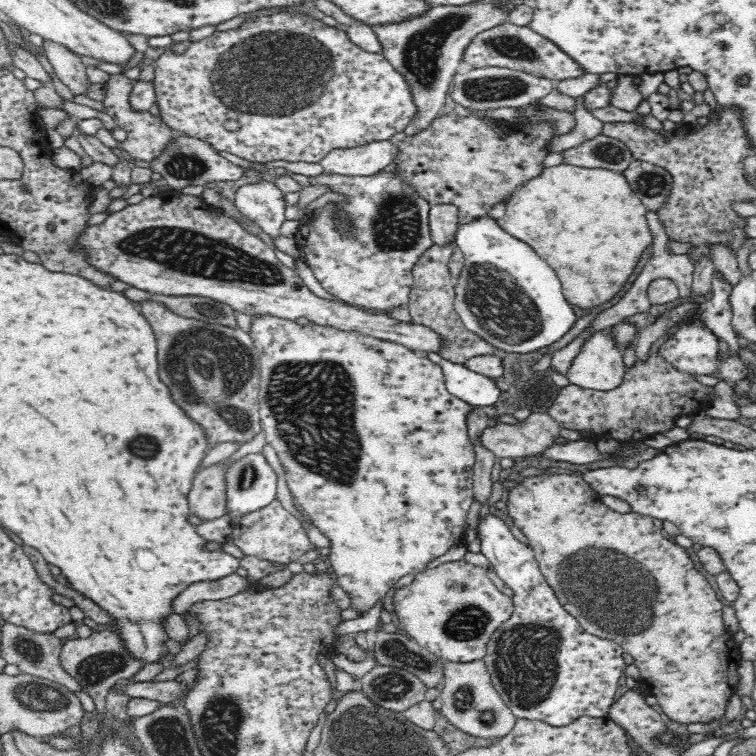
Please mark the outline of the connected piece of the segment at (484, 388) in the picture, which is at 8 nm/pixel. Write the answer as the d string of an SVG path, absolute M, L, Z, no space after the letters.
M437 352L424 354L442 367L448 393L465 403L476 406L492 406L501 397L501 391L493 378L468 370L464 364L454 364L438 356Z

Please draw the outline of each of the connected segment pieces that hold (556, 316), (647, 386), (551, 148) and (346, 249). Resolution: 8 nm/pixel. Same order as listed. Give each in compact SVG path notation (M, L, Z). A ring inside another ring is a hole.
M488 214L458 226L454 241L462 252L464 268L456 279L453 303L467 330L480 335L501 351L530 352L560 340L574 326L576 318L564 297L556 272L526 242L508 234L500 223Z
M678 326L654 344L646 364L636 360L633 369L625 370L624 383L616 391L588 391L571 384L559 390L558 397L547 412L562 429L582 429L596 435L596 438L636 441L672 428L677 416L690 416L706 410L714 388L701 386L696 376L674 370L659 357L659 344L676 330Z
M578 96L575 99L572 109L576 118L576 128L572 132L568 132L568 134L562 134L562 136L554 135L547 142L547 147L545 148L547 154L561 153L567 148L578 146L584 140L601 134L602 121L598 120L590 111L584 108L582 96Z
M323 171L310 177L312 186L326 186L326 192L340 194L342 200L330 201L310 218L300 219L295 241L300 250L300 257L312 269L318 284L336 298L363 308L393 308L406 306L412 291L412 268L418 257L433 245L429 227L431 204L416 191L416 187L404 181L404 175L398 171L382 171L372 176L344 176ZM338 222L345 222L346 227L338 227Z

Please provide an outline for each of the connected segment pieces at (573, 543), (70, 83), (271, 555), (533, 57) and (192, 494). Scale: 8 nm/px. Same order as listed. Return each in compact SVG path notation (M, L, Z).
M550 473L540 476L528 477L516 486L507 490L504 501L510 516L514 519L515 526L518 527L529 540L529 547L532 548L536 560L539 562L541 573L546 582L552 587L559 603L564 610L571 614L586 632L600 638L613 640L634 658L634 664L640 669L641 681L649 691L649 694L656 696L657 704L661 706L662 712L678 724L714 724L722 722L726 716L728 708L728 698L736 692L738 684L738 672L736 668L740 662L741 654L738 646L733 641L733 635L724 630L722 611L723 605L720 603L720 596L716 596L714 590L706 583L702 574L692 565L692 561L682 547L677 543L672 543L662 535L662 530L658 530L653 524L653 518L629 512L622 514L608 508L588 481L583 477L561 473Z
M48 39L43 40L42 51L58 78L71 89L72 94L84 93L90 83L86 81L87 67L82 63L80 55Z
M278 500L268 506L244 514L240 522L232 523L232 534L229 541L234 543L244 555L257 556L270 562L280 562L287 565L292 560L298 560L302 554L314 546L307 536L302 521L282 507Z
M509 21L480 32L467 46L462 57L474 69L492 66L510 68L555 83L568 78L580 78L587 73L580 63L566 55L552 40L534 32L529 26L519 26Z
M221 463L198 470L192 478L191 489L187 496L189 512L197 516L202 522L212 522L212 520L216 520L216 518L226 514L224 473L230 465L221 467Z

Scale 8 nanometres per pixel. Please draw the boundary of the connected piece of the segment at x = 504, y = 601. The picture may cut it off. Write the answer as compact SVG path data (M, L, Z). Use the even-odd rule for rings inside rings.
M465 559L420 571L412 582L395 588L392 606L412 640L450 662L483 660L492 634L514 610L513 598L499 590L486 570Z

